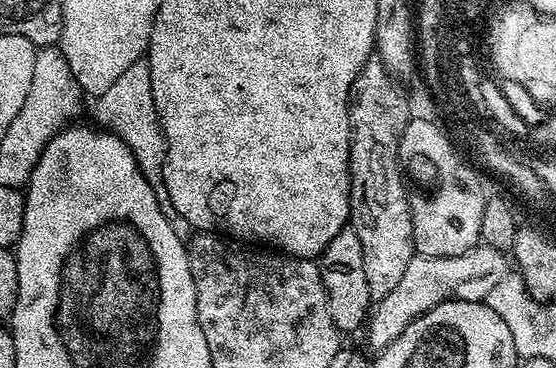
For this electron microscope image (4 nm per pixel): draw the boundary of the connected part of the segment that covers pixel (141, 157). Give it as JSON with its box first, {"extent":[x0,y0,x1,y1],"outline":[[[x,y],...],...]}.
{"extent":[92,59,195,242],"outline":[[[142,59],[131,63],[131,67],[127,67],[127,71],[119,75],[119,80],[108,91],[103,91],[103,95],[95,98],[92,104],[93,113],[97,116],[96,124],[106,133],[113,133],[123,143],[127,143],[131,155],[135,155],[135,163],[139,163],[143,179],[147,179],[147,183],[151,183],[151,191],[155,191],[159,211],[163,211],[163,215],[167,215],[167,223],[171,223],[171,231],[175,231],[175,235],[179,235],[181,241],[189,242],[195,231],[191,223],[187,223],[187,219],[183,219],[183,215],[175,211],[175,203],[171,203],[163,179],[167,143],[161,120],[155,111],[155,95],[151,95],[151,67],[148,60]]]}

